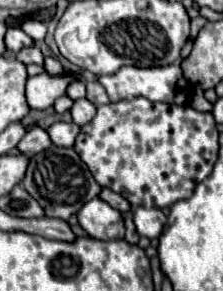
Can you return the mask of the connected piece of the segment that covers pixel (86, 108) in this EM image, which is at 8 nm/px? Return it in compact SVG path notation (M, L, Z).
M79 99L73 103L71 107L71 115L73 115L73 123L77 123L79 127L89 123L97 113L97 107L89 101L89 99Z

